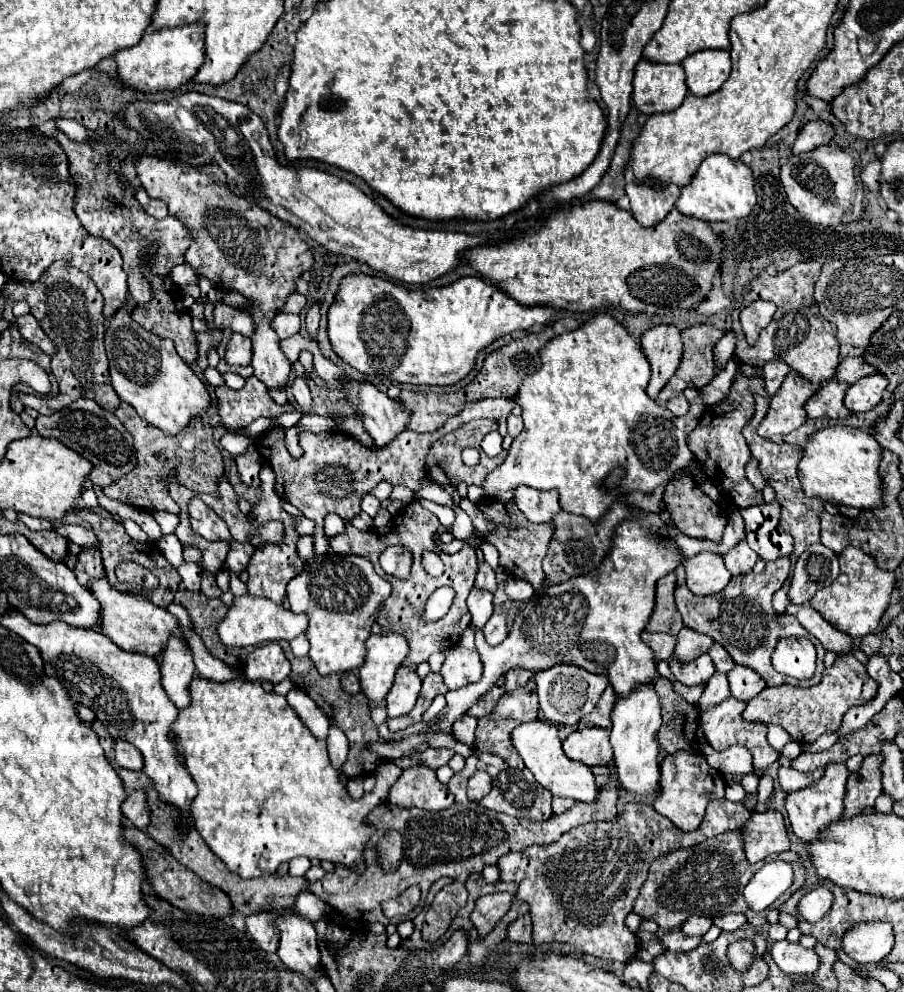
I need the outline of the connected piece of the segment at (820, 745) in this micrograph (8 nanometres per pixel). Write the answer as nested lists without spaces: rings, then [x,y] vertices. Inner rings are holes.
[[[832,733],[832,735],[824,735],[824,737],[816,739],[814,743],[804,743],[804,751],[806,751],[806,753],[820,753],[820,751],[830,749],[836,741],[838,741],[836,733]]]

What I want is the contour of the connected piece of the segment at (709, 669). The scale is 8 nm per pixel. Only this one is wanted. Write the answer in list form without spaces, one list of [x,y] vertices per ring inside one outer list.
[[[703,653],[700,659],[687,664],[678,664],[676,654],[673,654],[669,662],[670,669],[674,676],[682,685],[694,687],[694,685],[702,685],[708,683],[708,679],[716,673],[716,667],[712,665],[708,653]]]

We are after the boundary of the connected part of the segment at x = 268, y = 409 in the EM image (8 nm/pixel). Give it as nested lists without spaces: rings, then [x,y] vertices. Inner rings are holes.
[[[250,377],[240,391],[234,391],[226,385],[216,387],[216,395],[220,403],[220,417],[226,429],[246,427],[258,417],[274,417],[276,413],[288,411],[270,399],[268,389],[262,387],[256,377]]]

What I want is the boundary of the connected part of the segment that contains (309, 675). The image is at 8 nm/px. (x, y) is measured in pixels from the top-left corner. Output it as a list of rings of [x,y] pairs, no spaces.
[[[286,643],[286,655],[288,655],[288,661],[290,661],[290,665],[292,665],[292,673],[290,673],[292,683],[294,683],[298,689],[306,691],[306,695],[310,695],[310,697],[318,703],[318,707],[322,707],[322,709],[326,711],[326,715],[330,717],[330,721],[332,721],[334,725],[338,725],[338,727],[346,733],[346,737],[348,737],[348,741],[350,741],[350,753],[348,753],[346,765],[344,765],[344,773],[346,773],[348,777],[362,777],[362,775],[374,773],[374,769],[376,769],[376,765],[380,763],[380,759],[378,759],[378,757],[372,757],[372,753],[366,751],[366,743],[368,743],[368,741],[378,741],[380,737],[378,737],[378,731],[376,731],[374,721],[370,719],[368,697],[366,697],[362,691],[356,693],[356,695],[348,695],[348,693],[342,689],[342,685],[340,685],[340,675],[338,675],[338,673],[320,675],[320,673],[316,671],[314,663],[312,663],[308,657],[304,657],[304,659],[294,657],[294,655],[290,653],[288,643]]]

